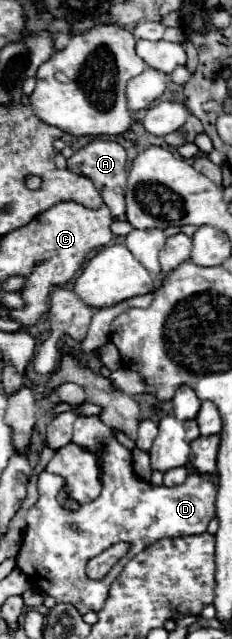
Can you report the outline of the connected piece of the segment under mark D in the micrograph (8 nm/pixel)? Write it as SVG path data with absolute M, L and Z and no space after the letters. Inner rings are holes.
M76 417L72 441L98 455L98 465L102 471L102 493L94 501L81 505L76 511L70 511L58 501L58 493L66 485L64 477L54 473L40 473L40 499L28 511L28 527L16 557L16 567L36 589L52 595L56 603L74 605L78 613L84 615L88 611L98 613L104 607L112 581L118 577L124 565L148 545L166 537L206 533L210 519L214 519L216 485L200 473L190 473L182 485L174 487L154 485L140 479L132 469L130 449L116 441L114 431L108 429L100 417ZM120 541L132 543L128 555L122 557L116 567L112 567L108 577L100 581L88 581L86 563Z

